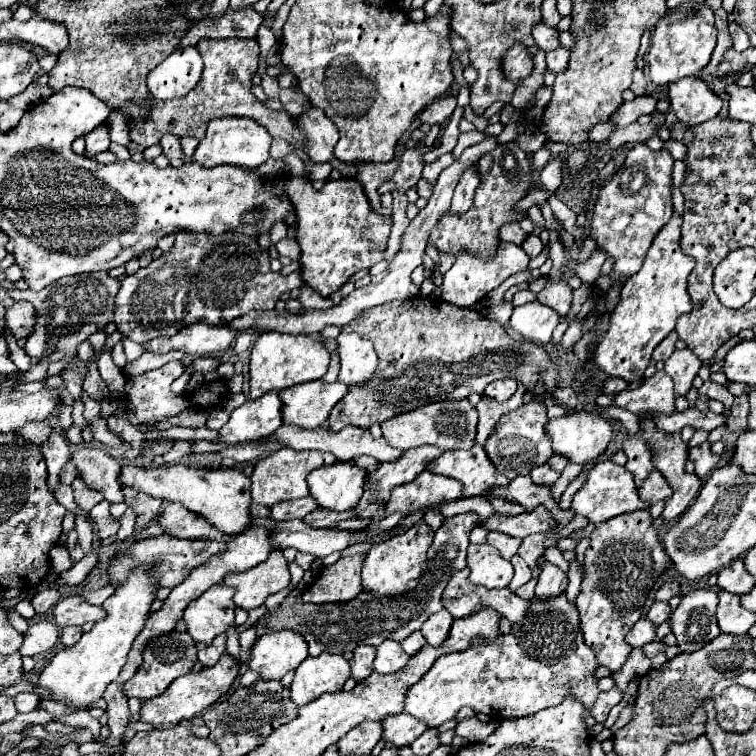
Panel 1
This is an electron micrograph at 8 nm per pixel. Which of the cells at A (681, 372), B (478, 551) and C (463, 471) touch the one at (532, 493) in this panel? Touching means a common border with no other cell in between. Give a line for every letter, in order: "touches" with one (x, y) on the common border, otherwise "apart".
A: apart
B: apart
C: touches (496, 487)

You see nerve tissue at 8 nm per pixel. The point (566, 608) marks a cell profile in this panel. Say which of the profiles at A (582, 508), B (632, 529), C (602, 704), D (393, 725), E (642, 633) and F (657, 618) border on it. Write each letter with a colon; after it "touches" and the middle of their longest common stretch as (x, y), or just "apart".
A: apart
B: touches (583, 636)
C: touches (591, 706)
D: touches (416, 718)
E: apart
F: apart

